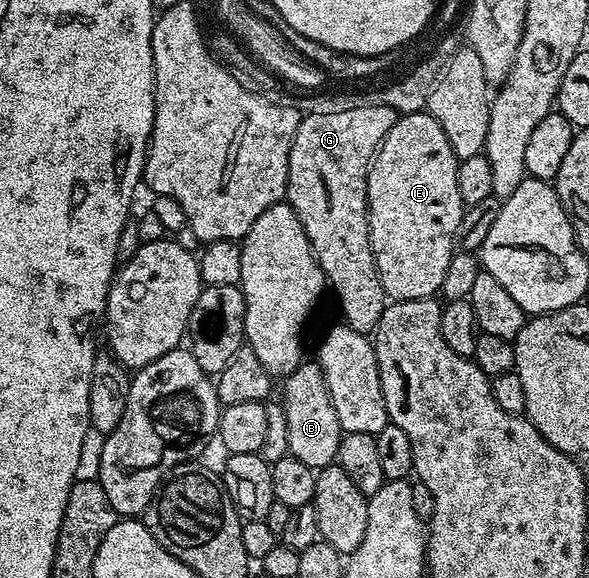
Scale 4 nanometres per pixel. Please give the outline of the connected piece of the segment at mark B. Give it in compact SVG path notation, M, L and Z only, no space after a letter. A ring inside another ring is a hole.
M301 362L285 378L281 403L285 410L285 422L289 422L289 453L297 457L305 466L321 469L336 463L339 455L341 429L337 422L337 410L329 398L325 386L325 374L318 363Z

